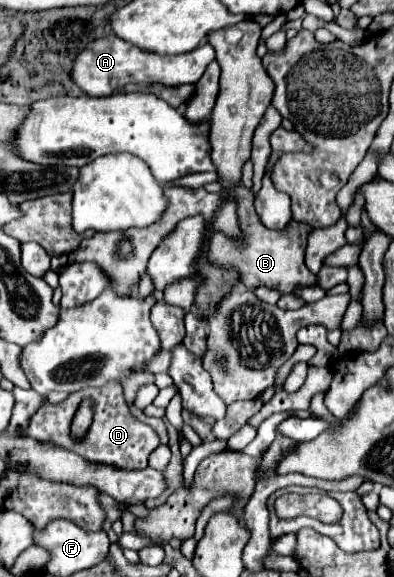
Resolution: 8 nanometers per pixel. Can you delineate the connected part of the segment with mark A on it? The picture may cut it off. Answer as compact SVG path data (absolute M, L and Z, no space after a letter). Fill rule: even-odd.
M111 34L107 38L99 38L83 50L73 66L73 78L77 86L87 92L89 96L111 96L117 92L117 88L125 84L165 84L165 86L181 86L181 84L195 84L209 62L215 60L215 50L211 44L199 46L199 50L193 50L191 54L155 54L141 50L119 36Z

